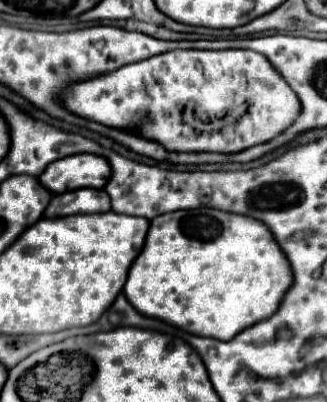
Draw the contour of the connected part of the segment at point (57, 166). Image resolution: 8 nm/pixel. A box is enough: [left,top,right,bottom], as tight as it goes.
[40,153,110,193]

